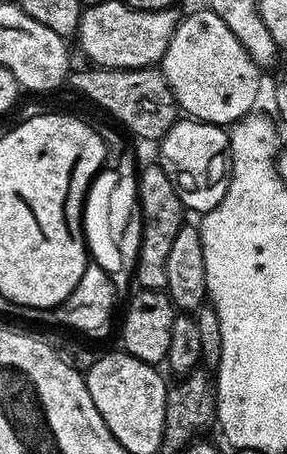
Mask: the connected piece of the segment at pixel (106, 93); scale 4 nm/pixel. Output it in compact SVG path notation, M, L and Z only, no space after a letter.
M87 67L81 73L73 72L70 85L73 85L84 97L89 97L96 105L108 109L112 117L117 117L126 128L140 137L159 139L178 119L178 106L172 97L159 68L147 69L101 69Z

